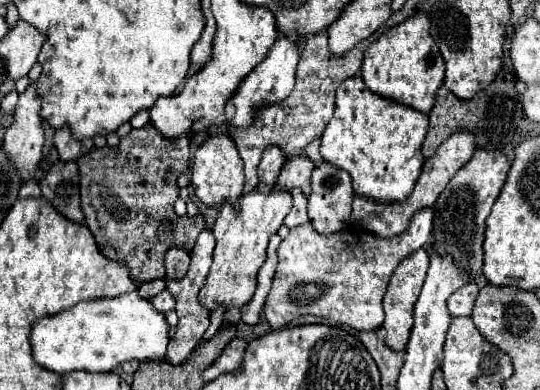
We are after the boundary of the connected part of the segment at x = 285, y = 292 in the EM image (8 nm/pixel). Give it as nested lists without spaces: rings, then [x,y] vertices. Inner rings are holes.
[[[420,209],[408,229],[392,239],[380,239],[372,233],[340,231],[336,235],[316,235],[312,225],[290,229],[290,235],[280,243],[278,267],[272,289],[266,297],[266,319],[272,329],[290,325],[300,315],[318,315],[334,319],[358,331],[376,331],[384,323],[382,299],[392,273],[402,259],[426,245],[432,233],[434,211]],[[356,245],[356,247],[352,247]]]

